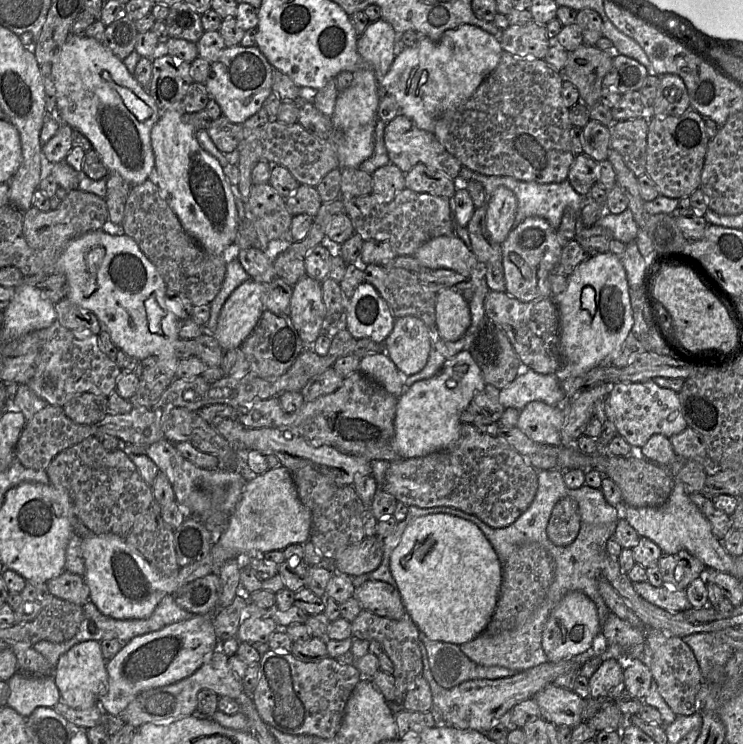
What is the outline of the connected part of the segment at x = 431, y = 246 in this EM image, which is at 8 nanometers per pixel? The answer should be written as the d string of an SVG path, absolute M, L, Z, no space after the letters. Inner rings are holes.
M455 235L433 238L422 244L413 255L431 269L450 269L469 277L480 264L472 249Z

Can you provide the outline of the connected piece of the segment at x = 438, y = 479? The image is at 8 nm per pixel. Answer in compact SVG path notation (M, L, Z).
M462 423L459 439L448 449L390 462L385 483L380 489L393 495L398 502L420 508L453 507L476 516L493 528L514 523L529 508L538 489L538 471L504 438L483 433L473 424Z

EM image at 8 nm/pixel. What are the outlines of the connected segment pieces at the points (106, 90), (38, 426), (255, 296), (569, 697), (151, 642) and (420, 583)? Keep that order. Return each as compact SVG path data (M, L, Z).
M71 35L54 57L51 72L56 88L58 120L86 136L108 172L118 173L131 185L148 180L155 169L151 131L162 112L148 91L130 74L123 61L97 40L85 35Z
M47 404L25 424L15 447L15 459L25 468L46 470L53 458L61 451L89 437L94 437L96 432L95 424L74 423L67 417L61 407Z
M246 280L239 285L224 303L213 337L225 351L238 348L254 330L264 306L266 285Z
M551 684L531 699L538 704L542 718L556 727L574 728L583 722L582 712L585 707L585 699L579 697L574 691Z
M214 614L194 615L191 619L170 624L127 642L106 663L107 692L98 701L102 711L121 716L128 704L142 691L174 684L198 670L219 648L213 627Z
M430 514L415 519L391 554L390 571L404 608L419 631L431 640L458 646L484 631L495 611L502 583L502 564L483 532L474 523L450 514Z

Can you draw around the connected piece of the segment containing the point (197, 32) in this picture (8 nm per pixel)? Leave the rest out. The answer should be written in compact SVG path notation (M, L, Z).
M185 2L169 8L165 24L170 38L183 39L196 44L204 33L201 15Z

